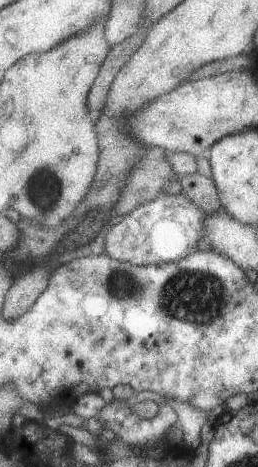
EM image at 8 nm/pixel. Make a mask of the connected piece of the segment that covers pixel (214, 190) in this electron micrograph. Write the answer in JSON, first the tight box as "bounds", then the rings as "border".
{"bounds":[181,174,224,214],"border":[[[189,174],[181,179],[183,193],[209,214],[222,208],[224,203],[214,178],[204,174]]]}

